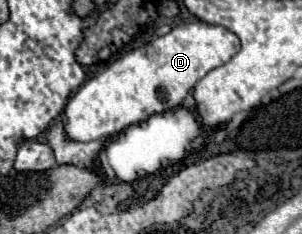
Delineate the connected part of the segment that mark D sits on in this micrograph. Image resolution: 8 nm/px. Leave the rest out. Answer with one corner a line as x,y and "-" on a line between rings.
199,20
179,24
169,34
157,36
123,54
101,74
87,80
65,106
65,132
77,142
105,140
131,124
139,124
153,114
175,108
207,72
229,62
239,48
241,42
225,26

